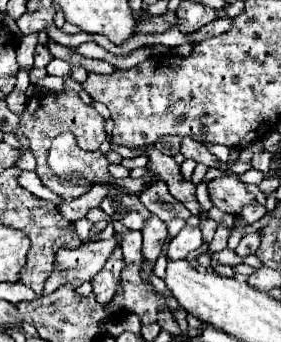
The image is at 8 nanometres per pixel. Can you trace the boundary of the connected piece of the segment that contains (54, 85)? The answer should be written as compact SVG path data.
M52 75L44 77L44 79L40 81L40 85L42 85L44 89L50 89L50 91L64 91L64 87L66 87L62 77L52 77Z

